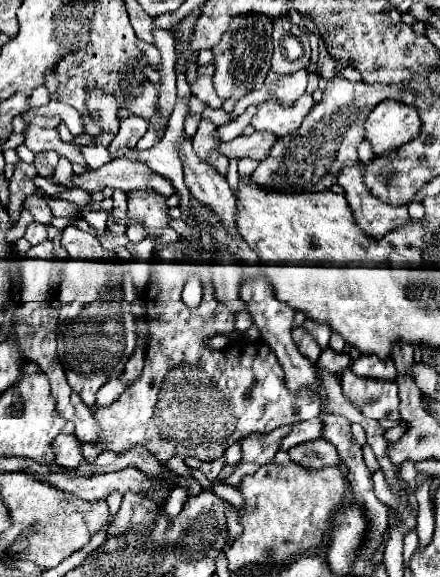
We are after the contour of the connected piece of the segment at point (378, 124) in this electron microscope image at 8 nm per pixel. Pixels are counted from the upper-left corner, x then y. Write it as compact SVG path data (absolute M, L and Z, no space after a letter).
M384 100L370 112L364 128L374 154L386 156L420 134L420 116L414 106L400 100Z

